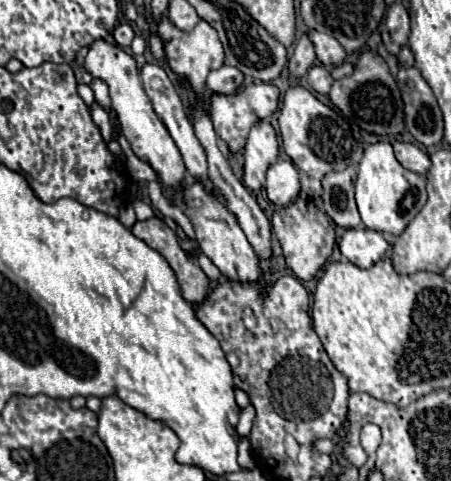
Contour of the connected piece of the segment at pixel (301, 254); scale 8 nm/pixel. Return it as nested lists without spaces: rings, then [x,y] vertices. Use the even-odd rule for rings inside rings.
[[[296,198],[290,206],[276,210],[272,216],[272,230],[278,242],[282,244],[288,268],[292,268],[296,278],[300,278],[302,282],[318,274],[318,270],[326,264],[326,260],[330,258],[336,246],[336,232],[334,232],[332,218],[304,198]]]

